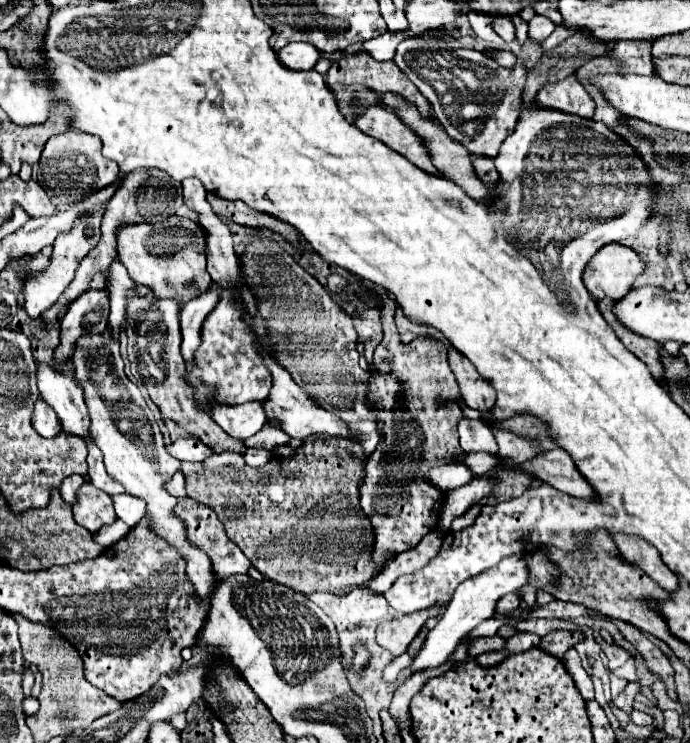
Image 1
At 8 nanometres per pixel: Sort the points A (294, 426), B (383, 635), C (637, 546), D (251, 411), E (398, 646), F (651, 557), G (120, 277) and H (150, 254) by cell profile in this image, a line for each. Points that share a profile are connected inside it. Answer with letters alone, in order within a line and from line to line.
A
B E
C F
D
G
H

